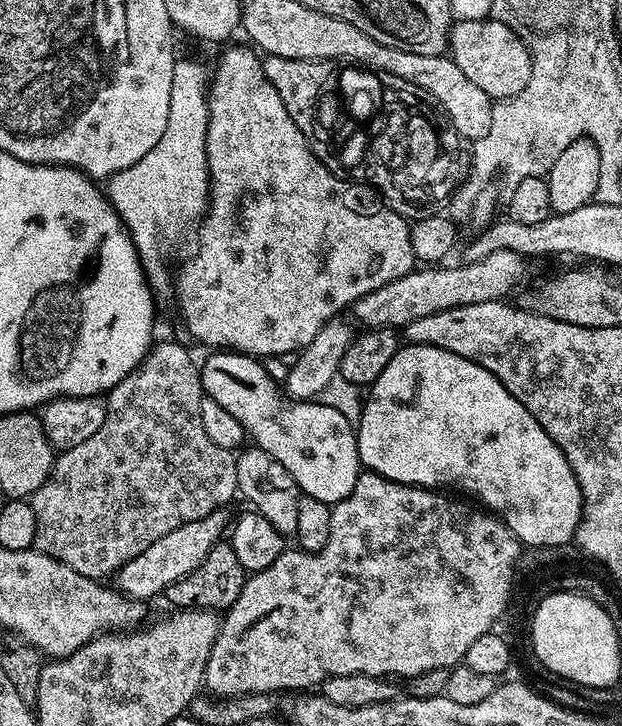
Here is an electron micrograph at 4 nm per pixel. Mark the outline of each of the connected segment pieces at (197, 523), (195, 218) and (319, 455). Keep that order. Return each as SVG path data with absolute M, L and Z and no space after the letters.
M223 511L211 512L206 514L206 518L186 522L178 526L178 530L170 530L170 534L162 534L162 538L158 538L158 542L150 542L150 546L146 546L146 550L142 550L138 558L130 558L126 566L119 568L114 576L115 587L125 596L133 596L136 600L145 602L151 601L151 596L156 596L159 592L160 595L167 593L171 584L190 574L190 570L194 570L194 566L198 566L198 562L202 562L202 558L210 554L214 545L221 543L223 536L220 535L223 532L225 535L230 524L230 520L224 515Z
M178 58L174 62L174 82L170 85L170 118L166 118L166 130L162 130L158 146L138 158L134 166L118 170L106 181L107 198L132 235L148 287L157 297L173 295L174 276L171 271L168 273L168 255L192 227L193 231L203 221L210 208L206 158L209 83L209 75L204 74L198 61Z
M216 350L200 364L204 395L230 410L243 424L245 433L254 439L255 447L266 450L290 474L303 495L318 498L330 506L349 496L362 471L356 429L332 404L310 400L291 400L276 389L272 376L261 361L235 350Z

